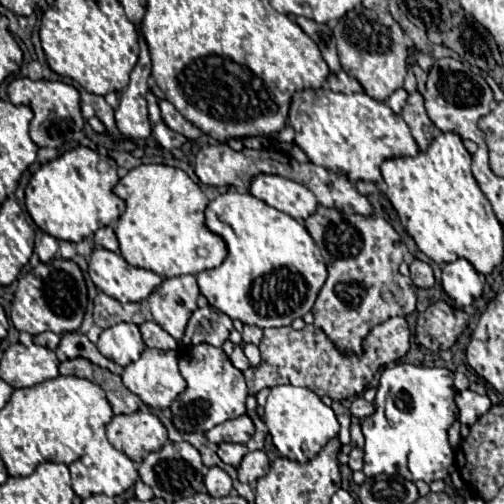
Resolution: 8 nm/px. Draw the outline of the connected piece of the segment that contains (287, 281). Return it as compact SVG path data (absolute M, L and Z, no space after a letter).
M226 192L208 204L206 226L210 232L218 234L228 248L228 256L218 268L200 272L196 276L200 292L208 298L210 306L228 314L232 320L240 320L242 324L250 324L258 328L290 326L292 320L302 318L306 312L312 310L314 300L320 288L324 286L328 274L326 274L326 264L320 256L318 246L314 244L312 236L298 220L264 204L252 194Z

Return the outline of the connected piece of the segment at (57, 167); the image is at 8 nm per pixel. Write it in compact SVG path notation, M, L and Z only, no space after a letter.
M80 146L80 148L74 148L74 150L66 152L66 154L62 154L60 158L52 160L52 162L42 164L42 168L28 182L28 188L26 188L26 210L32 216L34 224L40 228L40 222L44 222L44 232L54 236L56 240L82 242L84 238L92 236L96 230L116 224L118 218L122 216L122 212L126 210L124 200L120 200L114 194L114 186L116 184L118 184L116 164L108 158L108 166L102 168L100 166L100 156L94 150Z

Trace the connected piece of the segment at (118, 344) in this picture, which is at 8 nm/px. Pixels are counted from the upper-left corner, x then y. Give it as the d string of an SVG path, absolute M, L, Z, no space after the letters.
M126 322L106 328L100 334L100 340L96 346L106 358L110 358L120 366L128 366L136 362L146 348L140 328L136 324L126 324Z

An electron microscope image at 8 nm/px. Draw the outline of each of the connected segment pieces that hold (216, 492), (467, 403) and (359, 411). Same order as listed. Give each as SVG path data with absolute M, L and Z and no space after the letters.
M212 466L208 470L208 474L204 476L204 484L206 484L206 490L210 496L216 496L216 498L222 498L222 496L228 496L230 490L232 490L232 480L230 476L218 468L218 466Z
M464 390L456 394L456 406L460 410L460 422L472 426L482 414L490 410L490 398L480 396L472 390Z
M356 398L352 402L352 406L350 406L350 412L352 412L352 416L362 420L362 418L366 418L366 416L370 416L374 412L374 406L370 402L366 402L364 398Z

